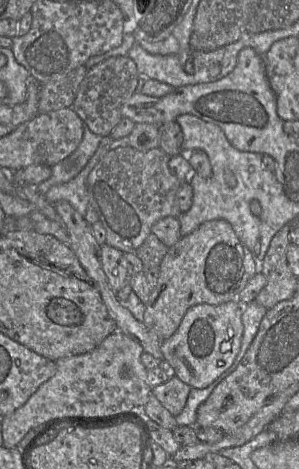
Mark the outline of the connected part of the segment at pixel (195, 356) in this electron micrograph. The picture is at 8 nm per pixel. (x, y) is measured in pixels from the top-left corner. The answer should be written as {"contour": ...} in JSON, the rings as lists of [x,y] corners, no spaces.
{"contour":[[[238,301],[190,307],[177,331],[162,341],[165,366],[192,388],[208,387],[234,363],[240,351],[244,331],[241,316],[242,307]]]}

